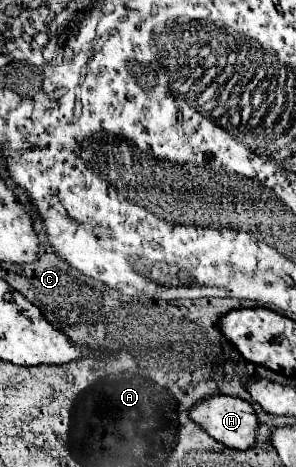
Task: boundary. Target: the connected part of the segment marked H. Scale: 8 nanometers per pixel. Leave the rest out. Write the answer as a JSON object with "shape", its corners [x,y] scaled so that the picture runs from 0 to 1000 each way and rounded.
{"shape":[[[736,846],[736,850],[709,850],[682,863],[669,863],[649,880],[642,893],[703,927],[716,931],[730,944],[743,944],[750,953],[777,957],[777,961],[804,961],[804,966],[831,966],[845,961],[845,953],[858,953],[858,936],[872,923],[872,893],[858,872],[804,850],[777,850],[777,846]]]}

